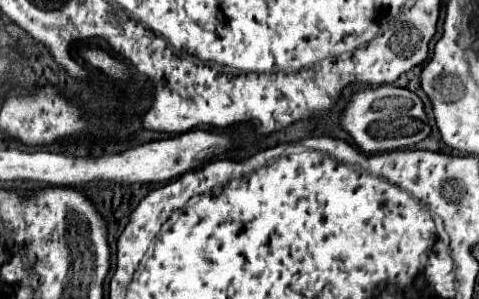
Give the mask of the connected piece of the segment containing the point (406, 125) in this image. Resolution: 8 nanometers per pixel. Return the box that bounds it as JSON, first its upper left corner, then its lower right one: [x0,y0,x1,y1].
[343,84,433,154]

